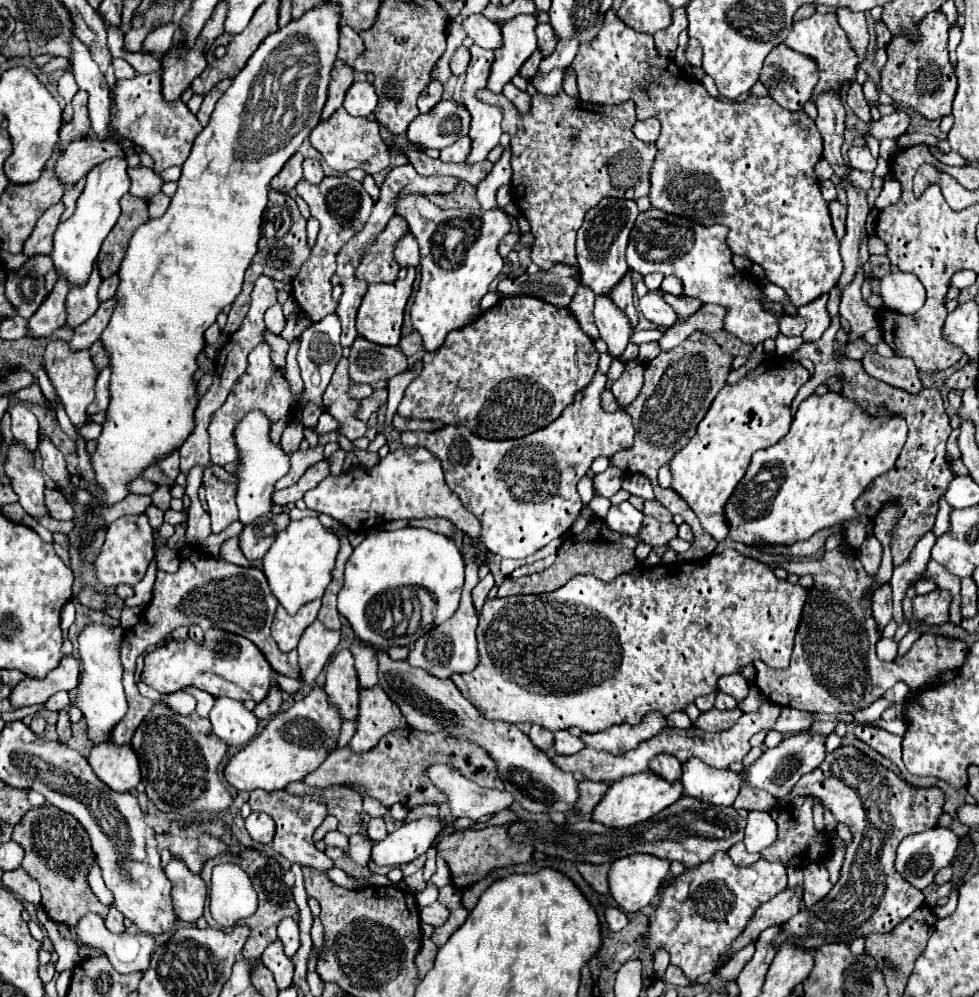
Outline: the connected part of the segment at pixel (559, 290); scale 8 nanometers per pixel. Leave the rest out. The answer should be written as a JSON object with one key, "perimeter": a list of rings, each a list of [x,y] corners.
{"perimeter":[[[558,264],[552,270],[540,270],[538,274],[522,274],[518,278],[504,278],[498,284],[498,296],[534,296],[560,308],[568,308],[574,290],[578,286],[578,270],[574,266]]]}

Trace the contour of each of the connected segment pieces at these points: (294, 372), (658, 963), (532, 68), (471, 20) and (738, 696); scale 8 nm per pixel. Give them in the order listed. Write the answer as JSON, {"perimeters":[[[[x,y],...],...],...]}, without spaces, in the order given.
{"perimeters":[[[[292,340],[290,342],[290,348],[288,348],[288,354],[286,354],[286,374],[290,378],[290,384],[292,388],[302,388],[300,384],[300,368],[298,368],[298,360],[296,360],[296,354],[298,354],[298,346],[300,342],[298,340]]],[[[664,948],[658,950],[658,952],[654,954],[654,970],[656,970],[656,976],[658,976],[658,978],[664,974],[664,970],[668,968],[668,964],[670,964],[670,956],[668,956],[668,952],[666,952]]],[[[540,48],[530,56],[530,60],[526,60],[524,64],[522,64],[522,68],[520,68],[520,76],[524,76],[526,80],[530,80],[536,72],[538,72],[538,64],[540,64],[540,60],[542,60],[542,52],[540,52]]],[[[484,14],[466,16],[464,22],[462,22],[462,28],[464,28],[466,34],[474,40],[474,44],[480,44],[482,48],[496,50],[496,48],[500,48],[500,44],[502,44],[500,28],[496,26],[496,22],[488,20]]],[[[730,674],[730,676],[722,676],[718,680],[718,688],[726,694],[730,694],[736,702],[742,702],[748,696],[748,682],[744,676],[740,674]]]]}

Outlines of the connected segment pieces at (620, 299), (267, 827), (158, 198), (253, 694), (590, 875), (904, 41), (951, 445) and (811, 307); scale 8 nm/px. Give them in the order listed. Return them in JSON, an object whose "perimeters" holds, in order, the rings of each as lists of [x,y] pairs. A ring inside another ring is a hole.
{"perimeters":[[[[632,270],[626,272],[626,276],[612,288],[610,292],[612,300],[616,300],[616,304],[620,304],[620,308],[628,314],[632,326],[636,326],[638,322],[638,314],[634,308],[634,284],[632,284]]],[[[252,812],[246,818],[246,830],[248,830],[248,834],[256,842],[270,844],[272,836],[276,834],[276,824],[274,824],[274,820],[268,814],[264,814],[264,812]]],[[[164,192],[156,194],[156,196],[148,202],[148,214],[150,214],[150,218],[160,218],[160,216],[166,212],[168,204],[170,204],[170,198],[168,198]]],[[[218,628],[204,634],[204,644],[198,646],[190,638],[186,642],[170,640],[166,646],[150,652],[144,658],[142,676],[146,684],[160,694],[178,692],[182,686],[196,686],[212,696],[228,696],[234,700],[260,702],[272,688],[272,666],[266,656],[248,638],[238,634],[220,632]]],[[[578,864],[578,872],[582,878],[598,892],[598,894],[610,894],[610,884],[608,884],[608,872],[610,864]]],[[[930,12],[918,24],[920,40],[898,34],[886,46],[888,62],[880,74],[880,88],[896,104],[922,114],[926,120],[940,120],[952,112],[956,94],[956,74],[948,56],[948,20],[944,12]]],[[[952,430],[950,438],[948,438],[948,444],[946,444],[946,456],[948,456],[948,460],[950,460],[950,462],[954,462],[954,460],[958,460],[958,458],[960,458],[960,450],[958,450],[958,444],[956,444],[958,434],[960,434],[958,430]]],[[[826,294],[826,296],[820,296],[820,298],[812,300],[810,304],[798,308],[798,314],[806,320],[806,326],[808,326],[808,328],[804,330],[804,334],[802,334],[802,338],[804,338],[806,342],[818,340],[818,338],[826,332],[826,328],[830,326],[830,316],[828,316],[828,310],[826,310],[828,298],[830,298],[830,296]]]]}

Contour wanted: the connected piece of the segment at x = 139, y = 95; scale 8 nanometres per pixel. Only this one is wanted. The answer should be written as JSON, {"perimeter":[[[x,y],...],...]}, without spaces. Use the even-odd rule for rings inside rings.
{"perimeter":[[[160,72],[152,74],[136,74],[132,80],[118,80],[116,82],[116,108],[112,112],[112,128],[110,134],[116,130],[122,136],[130,138],[134,144],[144,148],[154,158],[154,170],[162,172],[170,166],[182,166],[190,154],[194,138],[202,132],[202,124],[198,122],[196,114],[188,108],[182,98],[168,102],[162,94],[162,76]]]}

